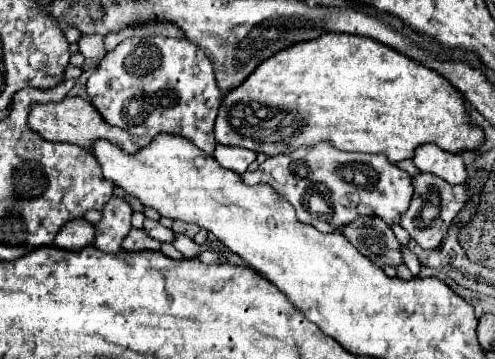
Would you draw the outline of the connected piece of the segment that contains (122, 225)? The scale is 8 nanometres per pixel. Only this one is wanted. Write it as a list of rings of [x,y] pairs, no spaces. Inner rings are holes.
[[[112,198],[110,204],[102,210],[102,220],[96,224],[96,240],[94,246],[104,252],[120,252],[122,238],[130,230],[132,208],[122,198]]]

